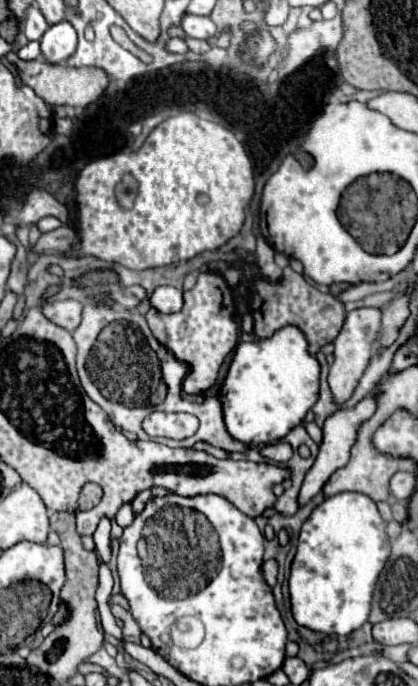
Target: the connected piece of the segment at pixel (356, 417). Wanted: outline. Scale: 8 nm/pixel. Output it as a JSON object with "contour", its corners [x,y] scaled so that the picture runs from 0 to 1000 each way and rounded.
{"contour":[[[873,580],[873,583],[864,583],[849,595],[840,595],[840,598],[811,598],[806,601],[806,615],[801,615],[801,609],[792,612],[787,609],[787,615],[778,615],[778,624],[773,624],[773,647],[768,647],[768,656],[763,656],[763,665],[758,665],[758,671],[754,671],[754,676],[744,679],[744,685],[734,688],[734,694],[730,694],[730,700],[725,700],[725,708],[720,708],[720,720],[715,720],[715,735],[734,735],[758,717],[768,717],[768,711],[773,711],[773,706],[787,700],[787,694],[801,688],[801,685],[811,685],[811,682],[821,682],[825,676],[830,676],[830,671],[835,671],[835,656],[840,656],[840,650],[849,647],[849,633],[854,633],[854,624],[859,624],[859,618],[868,615],[868,612],[878,612],[878,609],[888,609],[892,606],[892,601],[897,601],[897,580]]]}

